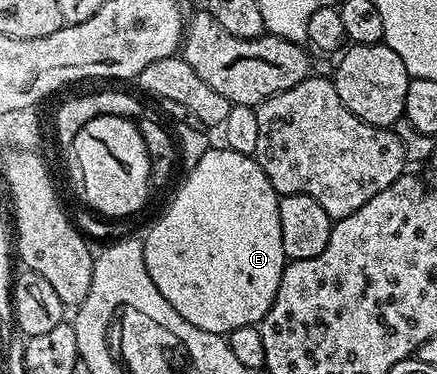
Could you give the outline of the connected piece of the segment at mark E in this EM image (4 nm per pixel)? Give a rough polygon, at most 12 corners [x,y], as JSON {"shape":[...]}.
{"shape":[[210,149],[143,242],[194,328],[256,327],[287,260],[254,156]]}

